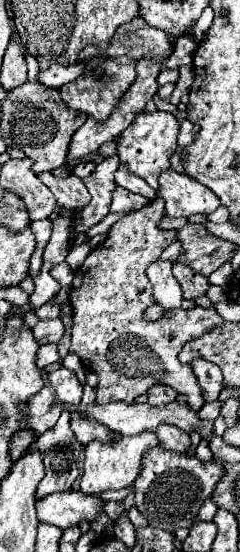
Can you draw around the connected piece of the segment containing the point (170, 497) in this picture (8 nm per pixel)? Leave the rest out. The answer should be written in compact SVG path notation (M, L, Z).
M158 443L144 455L144 465L134 481L134 501L152 527L176 531L180 527L190 527L196 521L200 507L212 497L222 477L224 467L220 461L200 461L196 455L168 451Z

